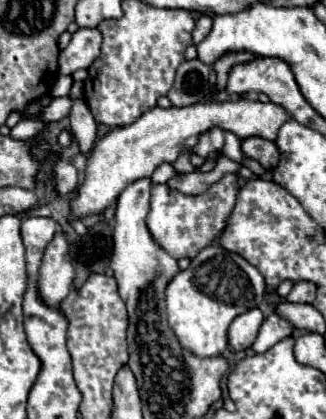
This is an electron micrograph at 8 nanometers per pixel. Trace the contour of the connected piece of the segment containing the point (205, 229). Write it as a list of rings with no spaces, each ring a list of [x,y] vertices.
[[[226,174],[222,180],[212,184],[204,194],[200,196],[186,196],[178,190],[168,188],[166,184],[152,186],[150,192],[150,212],[146,216],[148,230],[152,238],[160,244],[162,250],[166,250],[172,258],[196,258],[196,254],[210,246],[222,232],[226,224],[226,216],[230,216],[230,210],[234,208],[234,196],[238,192],[238,178],[236,174]]]

